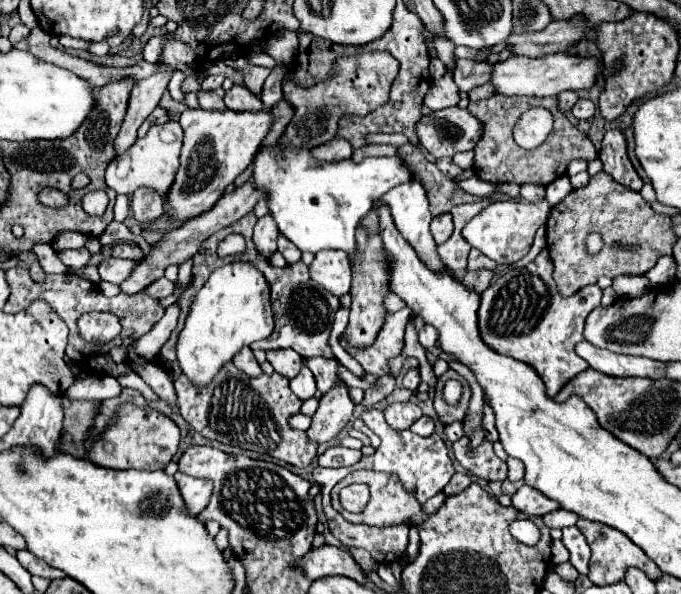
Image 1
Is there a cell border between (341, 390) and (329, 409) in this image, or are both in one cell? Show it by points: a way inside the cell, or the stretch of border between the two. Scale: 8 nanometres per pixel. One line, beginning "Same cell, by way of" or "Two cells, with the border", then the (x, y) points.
Same cell, by way of (338, 399)

